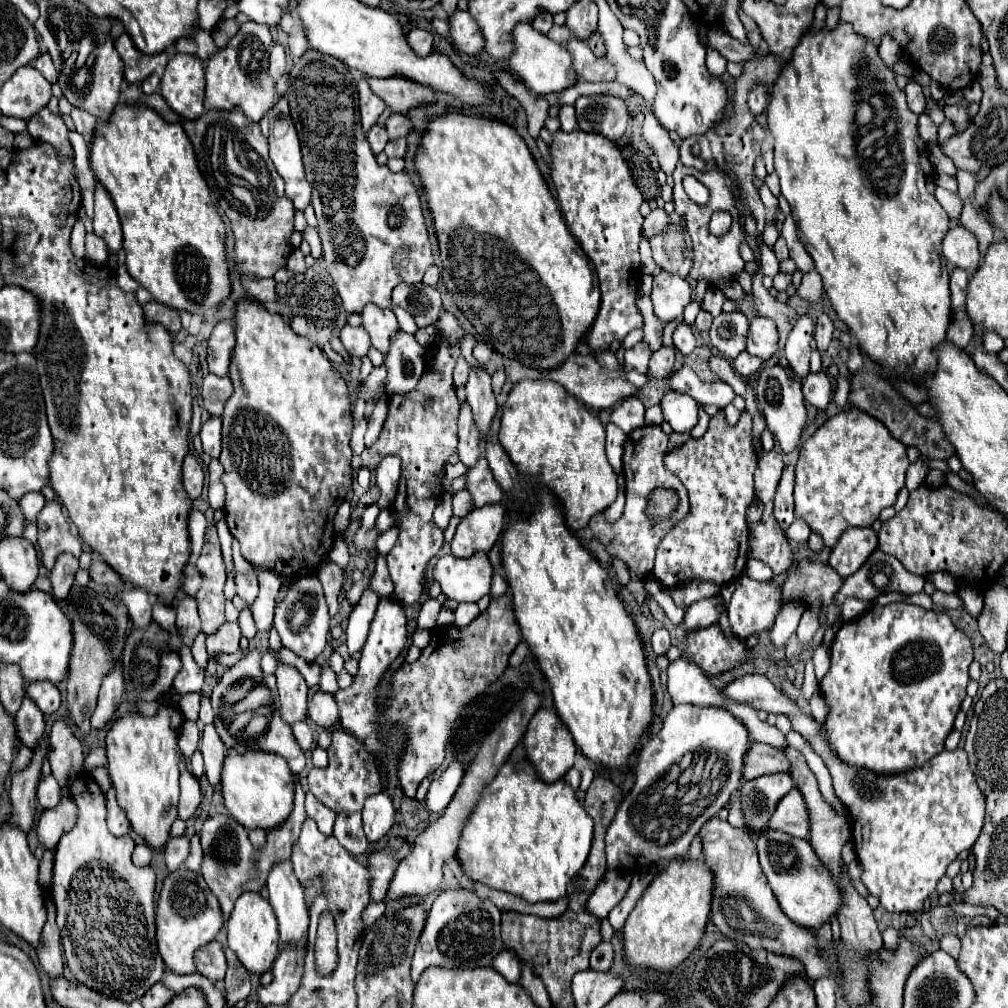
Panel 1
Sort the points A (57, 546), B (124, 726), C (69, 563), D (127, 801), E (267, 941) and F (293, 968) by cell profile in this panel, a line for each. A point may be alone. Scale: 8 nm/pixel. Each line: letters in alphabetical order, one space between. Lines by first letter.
A
B D
C
E
F

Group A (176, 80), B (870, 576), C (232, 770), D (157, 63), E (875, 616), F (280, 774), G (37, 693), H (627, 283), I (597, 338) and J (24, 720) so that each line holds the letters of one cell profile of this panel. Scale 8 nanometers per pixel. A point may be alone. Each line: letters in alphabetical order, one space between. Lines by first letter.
A
B
C F
D
E
G
H I
J

